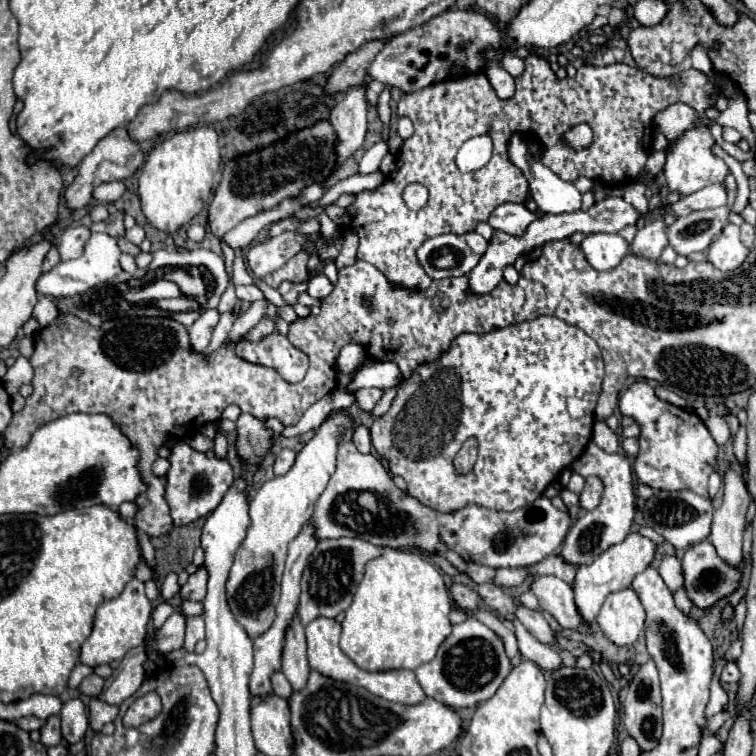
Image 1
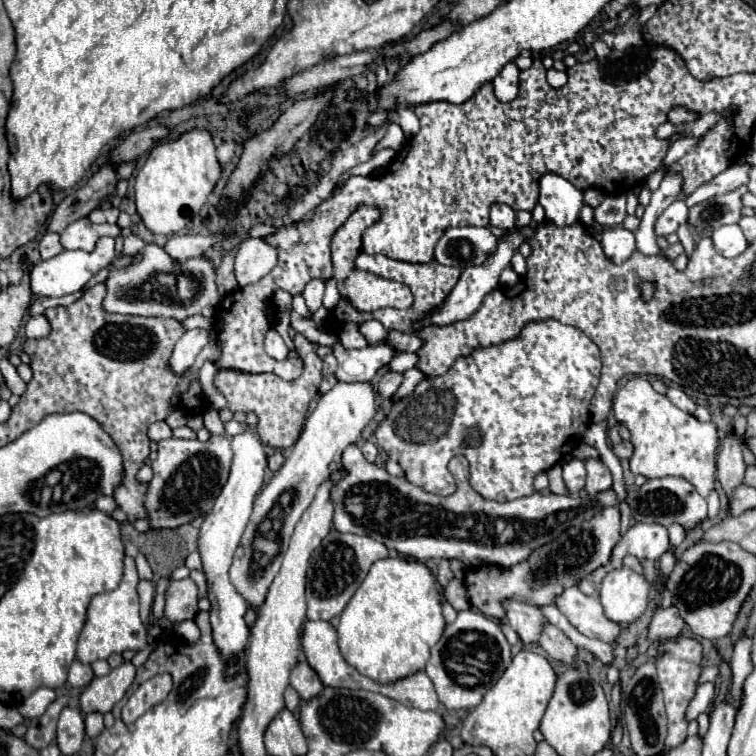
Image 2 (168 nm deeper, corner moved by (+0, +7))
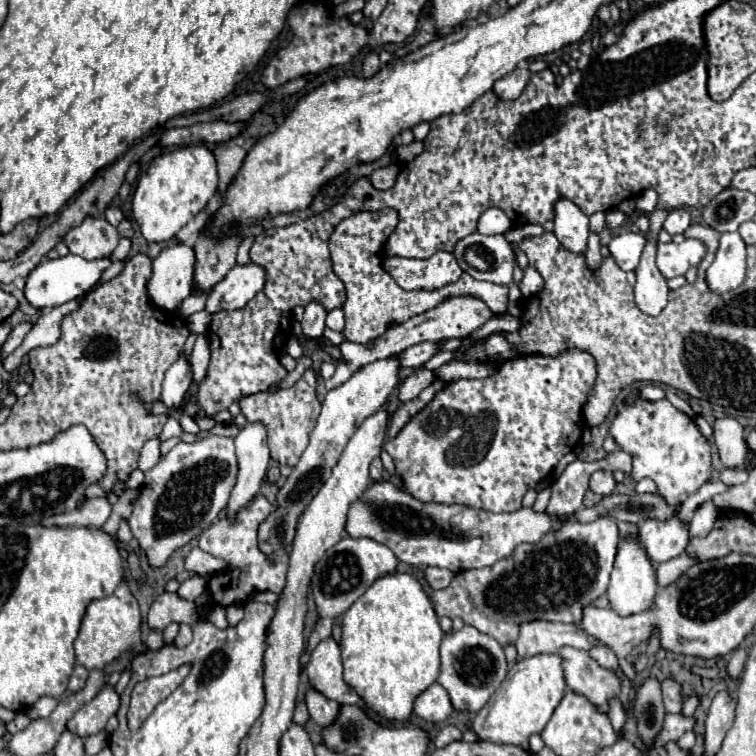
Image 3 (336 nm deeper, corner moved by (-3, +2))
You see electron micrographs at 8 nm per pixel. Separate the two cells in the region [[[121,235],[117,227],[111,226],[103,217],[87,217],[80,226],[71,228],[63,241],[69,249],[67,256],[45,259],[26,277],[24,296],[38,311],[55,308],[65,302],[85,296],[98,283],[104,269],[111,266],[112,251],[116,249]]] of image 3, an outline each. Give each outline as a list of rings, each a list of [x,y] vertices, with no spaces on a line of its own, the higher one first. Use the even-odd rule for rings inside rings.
[[[87,217],[80,226],[71,228],[63,241],[69,253],[86,260],[96,260],[111,257],[120,239],[117,227],[111,226],[103,217]]]
[[[71,253],[61,258],[45,259],[26,277],[24,296],[30,305],[40,312],[43,309],[55,308],[79,296],[85,296],[98,283],[103,270],[110,267],[112,261],[111,257],[86,260]]]

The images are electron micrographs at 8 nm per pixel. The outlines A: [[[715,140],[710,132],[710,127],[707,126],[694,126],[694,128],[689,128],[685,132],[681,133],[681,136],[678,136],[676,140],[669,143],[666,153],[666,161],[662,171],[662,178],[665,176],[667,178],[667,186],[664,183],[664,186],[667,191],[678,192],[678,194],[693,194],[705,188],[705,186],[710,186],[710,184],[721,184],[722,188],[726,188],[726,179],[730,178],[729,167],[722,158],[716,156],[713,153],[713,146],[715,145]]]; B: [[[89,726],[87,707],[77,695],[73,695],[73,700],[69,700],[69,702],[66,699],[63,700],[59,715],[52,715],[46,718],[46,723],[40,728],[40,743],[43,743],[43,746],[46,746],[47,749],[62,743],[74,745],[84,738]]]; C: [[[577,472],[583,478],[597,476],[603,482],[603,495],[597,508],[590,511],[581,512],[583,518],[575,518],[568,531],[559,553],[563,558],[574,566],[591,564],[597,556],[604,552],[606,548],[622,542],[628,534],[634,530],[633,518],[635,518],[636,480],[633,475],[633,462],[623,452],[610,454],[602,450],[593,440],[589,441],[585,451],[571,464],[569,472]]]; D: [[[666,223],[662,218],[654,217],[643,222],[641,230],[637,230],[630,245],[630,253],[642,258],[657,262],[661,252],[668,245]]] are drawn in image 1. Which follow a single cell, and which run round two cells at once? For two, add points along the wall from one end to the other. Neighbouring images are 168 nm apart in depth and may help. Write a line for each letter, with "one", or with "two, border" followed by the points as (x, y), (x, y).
A: one
B: two, border (59, 715), (61, 737), (64, 742)
C: one
D: one

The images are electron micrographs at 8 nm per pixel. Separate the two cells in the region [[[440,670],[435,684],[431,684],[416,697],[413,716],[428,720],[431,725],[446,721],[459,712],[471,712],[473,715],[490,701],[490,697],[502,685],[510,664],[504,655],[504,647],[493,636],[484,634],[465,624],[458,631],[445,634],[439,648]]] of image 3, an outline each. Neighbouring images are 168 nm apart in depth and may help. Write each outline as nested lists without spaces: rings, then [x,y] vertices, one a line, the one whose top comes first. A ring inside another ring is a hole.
[[[469,624],[458,631],[445,634],[439,656],[441,664],[436,683],[448,692],[452,707],[458,714],[471,712],[469,715],[473,715],[480,711],[502,685],[510,667],[504,655],[504,647],[493,636],[484,634]]]
[[[431,684],[424,692],[416,697],[413,705],[413,716],[428,720],[431,725],[446,721],[448,717],[456,714],[452,707],[450,696],[440,684]]]

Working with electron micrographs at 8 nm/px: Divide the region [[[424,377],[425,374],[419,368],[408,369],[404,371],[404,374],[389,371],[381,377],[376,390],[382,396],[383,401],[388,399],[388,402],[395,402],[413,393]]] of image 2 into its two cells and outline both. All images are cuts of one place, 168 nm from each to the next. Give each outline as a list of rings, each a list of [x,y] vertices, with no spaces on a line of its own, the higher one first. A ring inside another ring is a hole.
[[[419,368],[408,369],[408,371],[404,371],[404,378],[401,386],[399,386],[399,390],[395,392],[395,395],[392,397],[392,401],[402,399],[402,397],[407,397],[413,390],[417,388],[417,385],[420,381],[422,381],[425,377],[425,374],[419,370]]]
[[[389,371],[381,377],[381,381],[379,381],[378,385],[376,386],[377,393],[380,394],[381,399],[383,401],[388,399],[388,402],[392,401],[393,395],[395,392],[399,390],[399,386],[403,382],[404,374],[399,372]]]

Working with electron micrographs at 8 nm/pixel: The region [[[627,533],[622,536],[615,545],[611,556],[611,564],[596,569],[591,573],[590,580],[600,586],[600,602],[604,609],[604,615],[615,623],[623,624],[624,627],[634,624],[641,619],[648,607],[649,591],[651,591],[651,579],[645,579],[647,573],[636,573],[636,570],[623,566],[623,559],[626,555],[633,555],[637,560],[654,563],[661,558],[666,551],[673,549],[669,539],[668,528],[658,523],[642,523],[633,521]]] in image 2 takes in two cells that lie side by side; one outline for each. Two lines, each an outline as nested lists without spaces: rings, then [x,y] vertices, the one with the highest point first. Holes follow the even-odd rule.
[[[633,521],[627,533],[622,536],[615,545],[611,556],[611,564],[596,569],[591,573],[590,580],[600,584],[602,577],[609,570],[623,566],[623,559],[626,555],[633,555],[637,560],[654,563],[661,558],[666,551],[673,549],[669,539],[668,528],[658,523],[642,523]]]
[[[624,566],[609,570],[599,584],[604,615],[624,627],[641,619],[651,598],[651,579],[645,579],[647,576]]]

